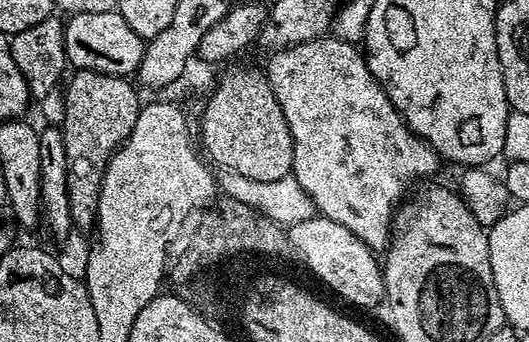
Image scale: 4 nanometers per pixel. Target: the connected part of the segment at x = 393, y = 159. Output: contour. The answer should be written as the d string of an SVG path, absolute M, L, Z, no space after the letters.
M325 36L309 42L295 42L292 46L285 46L283 50L275 51L269 58L272 59L269 60L268 66L266 65L268 83L270 88L274 88L274 96L282 108L282 116L286 116L286 124L290 128L290 136L292 137L291 177L298 180L298 184L310 196L313 207L323 217L342 224L342 228L350 228L350 232L354 232L373 252L383 251L390 241L392 220L405 197L403 194L407 192L408 185L415 178L430 177L439 166L442 166L440 155L432 149L430 143L424 142L409 130L408 125L404 123L403 116L396 111L394 104L378 84L378 80L374 80L374 76L368 67L367 57L353 43L345 42L343 38Z

